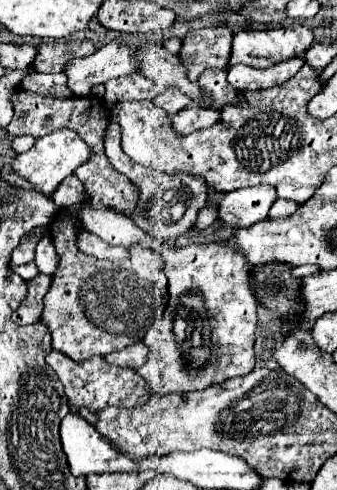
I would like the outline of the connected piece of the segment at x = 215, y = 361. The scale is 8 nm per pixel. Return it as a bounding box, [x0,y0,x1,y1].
[66,203,256,395]

